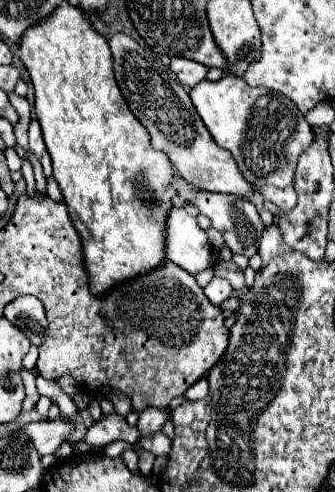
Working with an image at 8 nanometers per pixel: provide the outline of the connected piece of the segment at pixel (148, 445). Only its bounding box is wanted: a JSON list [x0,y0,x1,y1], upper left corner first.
[138,431,172,455]

